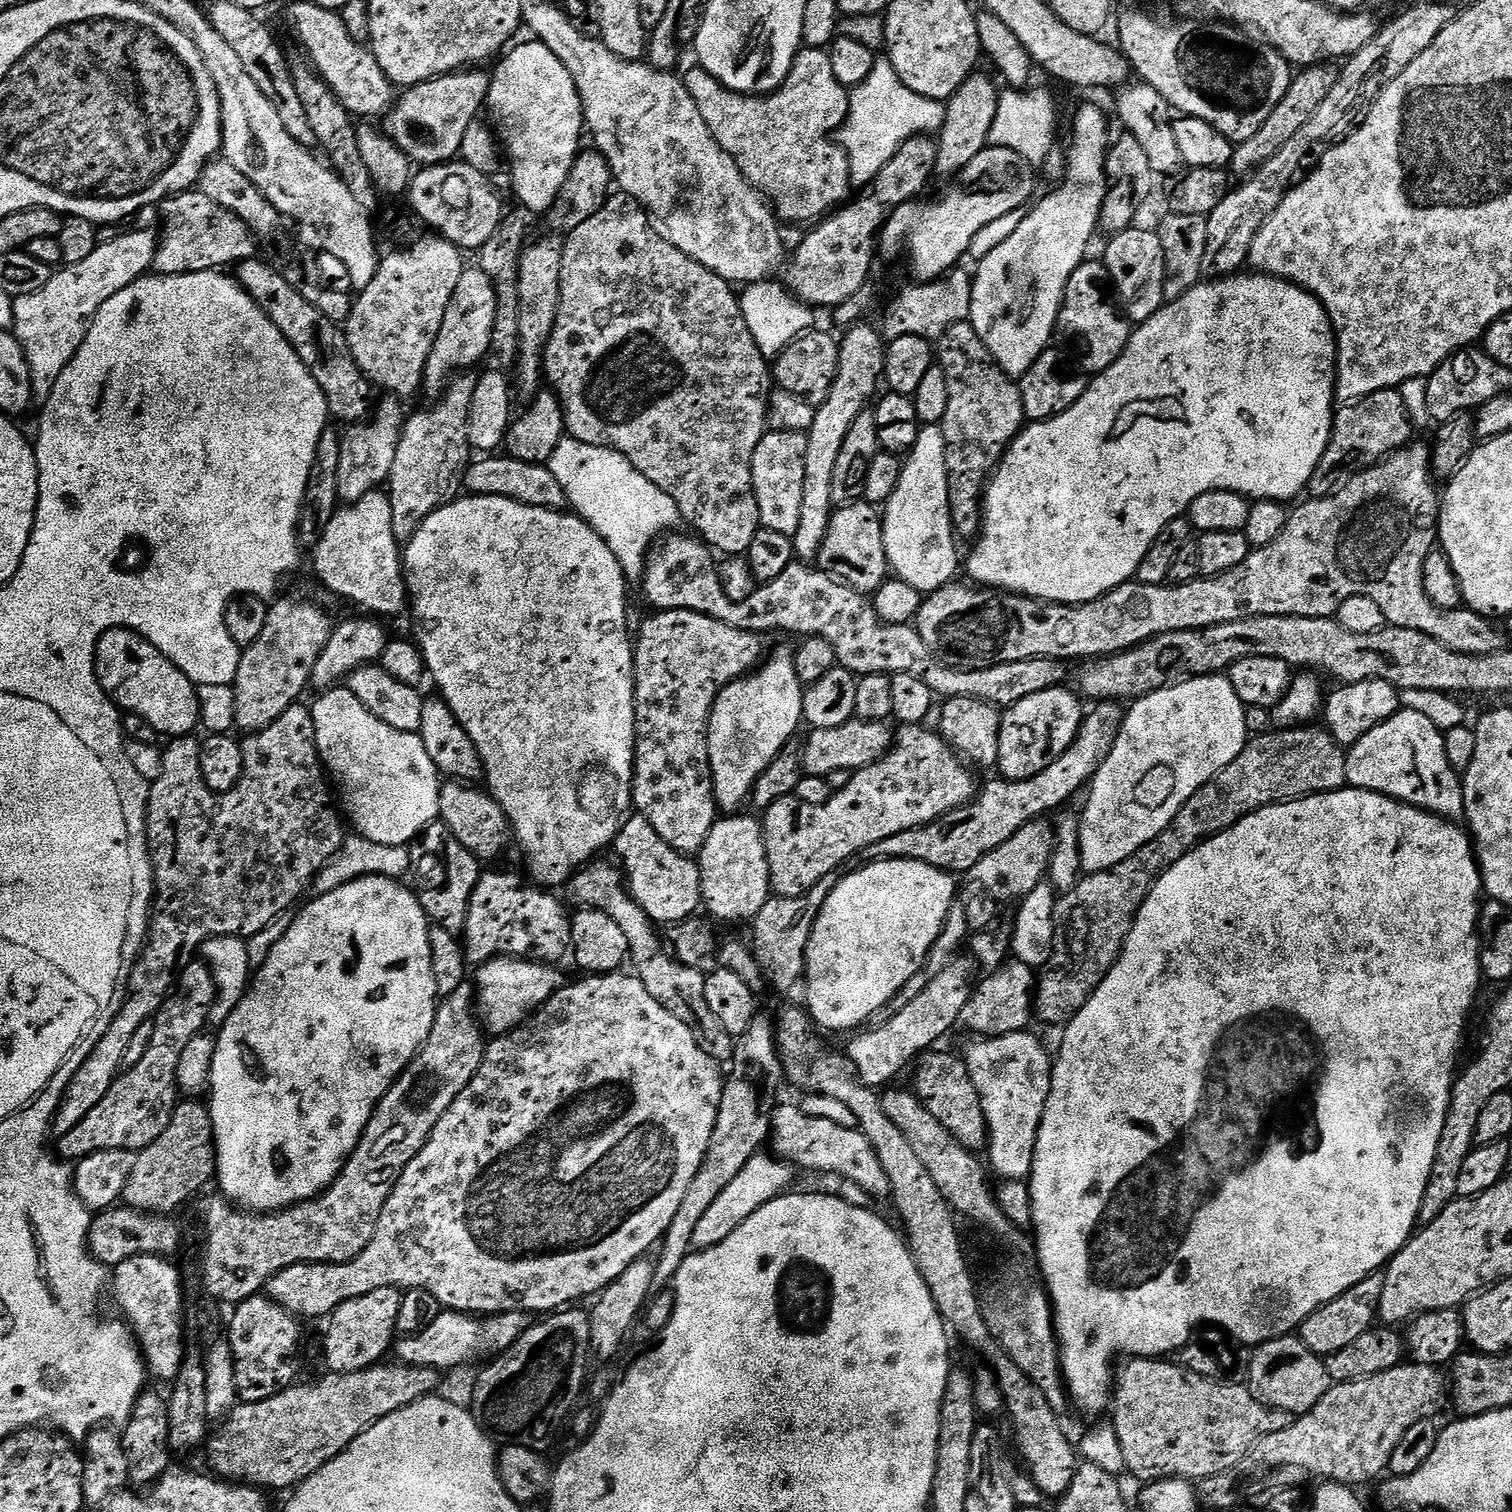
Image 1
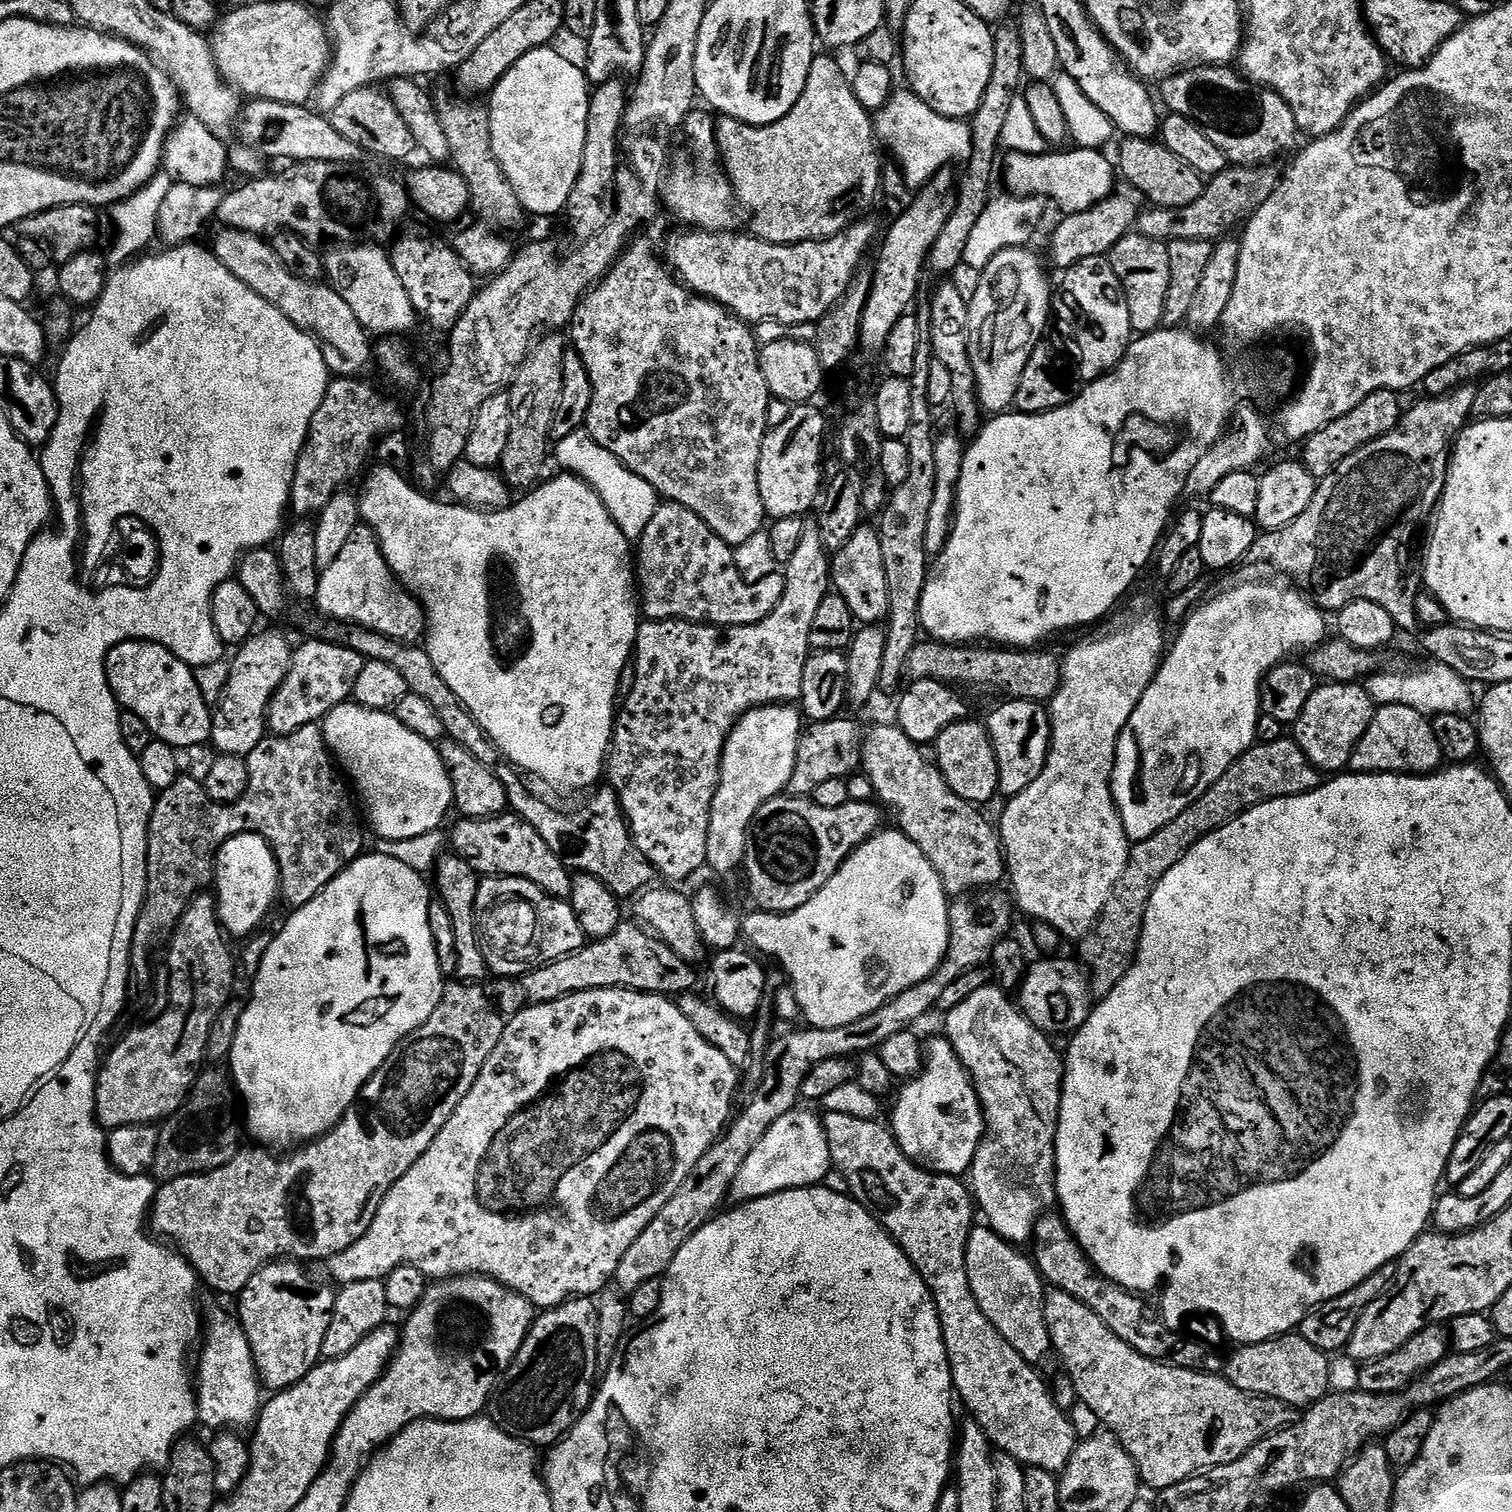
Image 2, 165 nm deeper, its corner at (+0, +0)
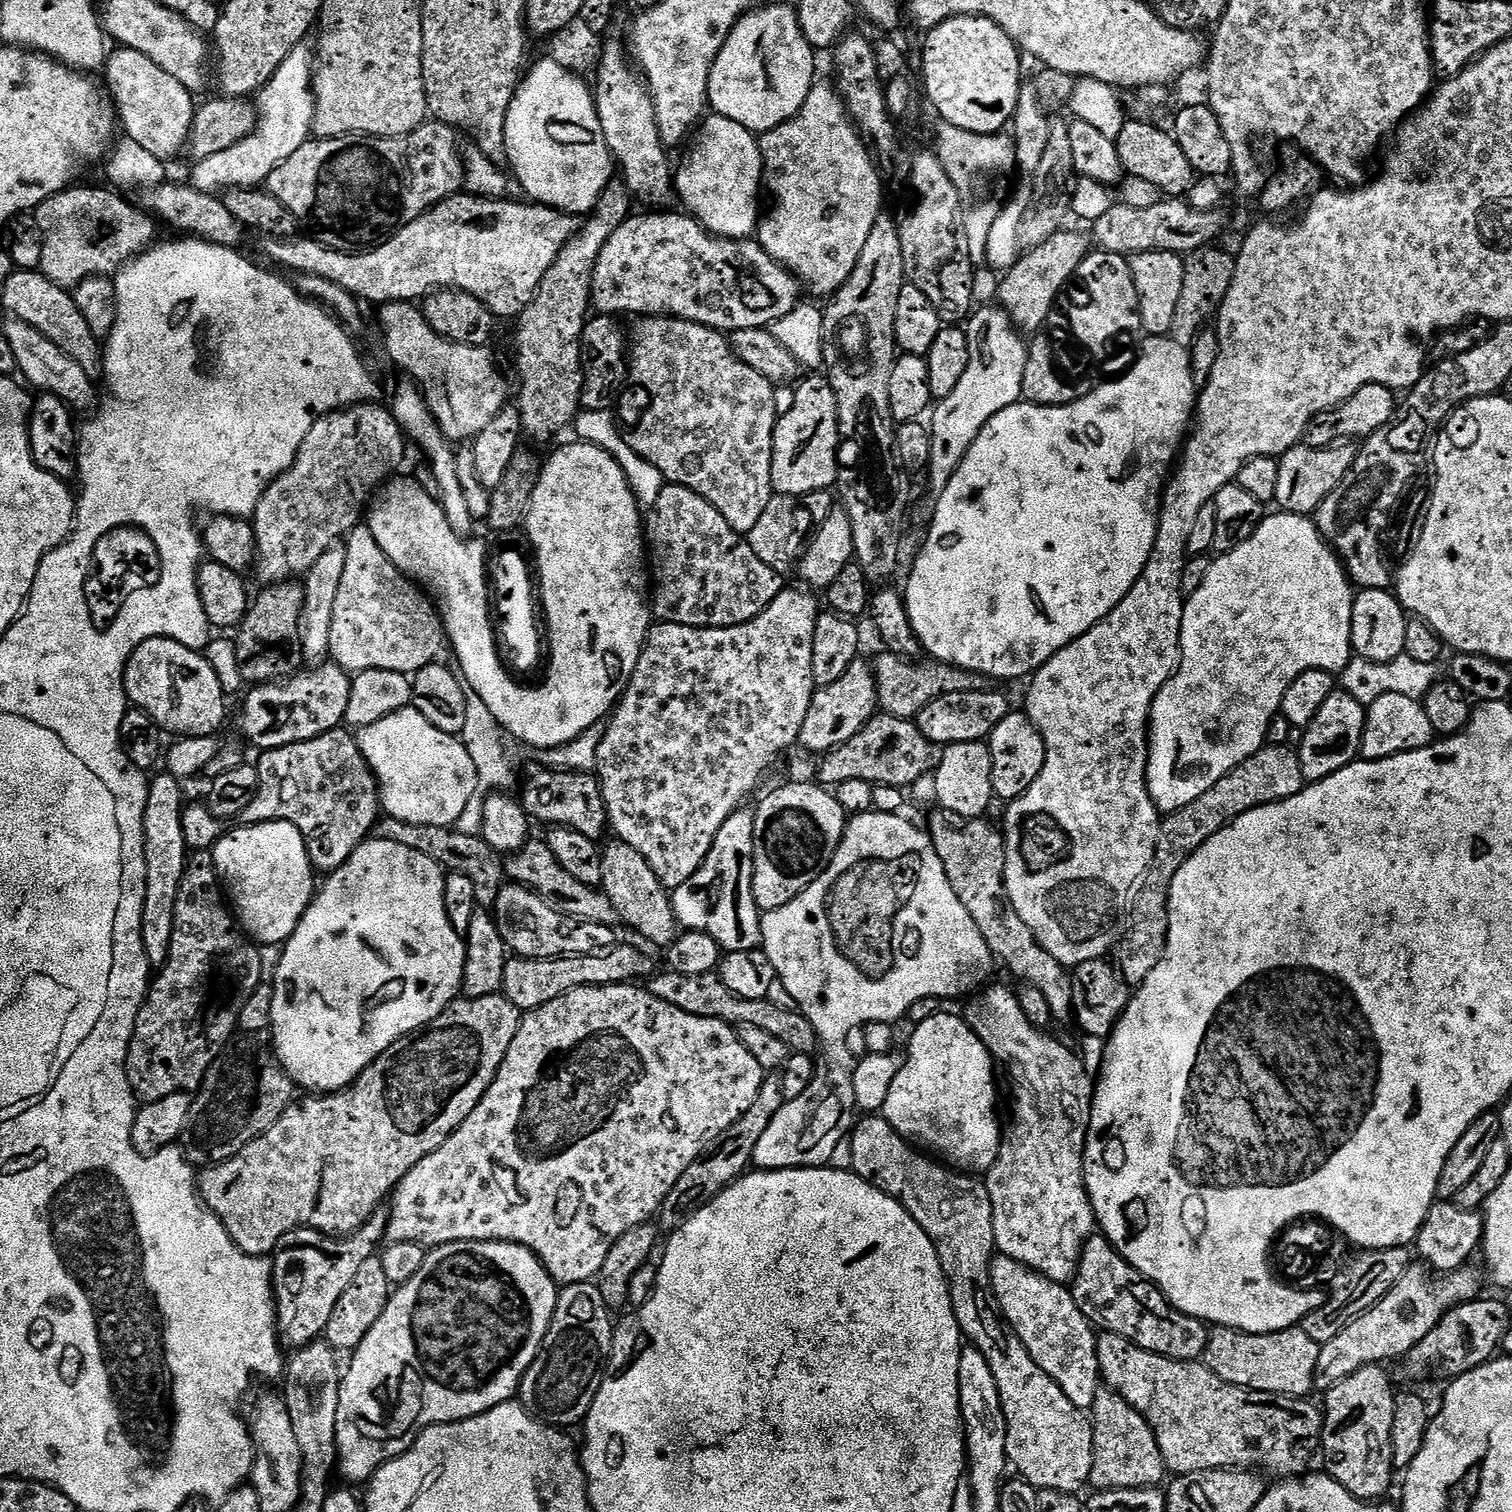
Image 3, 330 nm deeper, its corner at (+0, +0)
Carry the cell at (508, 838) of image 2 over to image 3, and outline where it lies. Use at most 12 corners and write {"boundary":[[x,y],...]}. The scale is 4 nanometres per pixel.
{"boundary":[[543,839],[507,857],[509,881],[581,920],[621,923],[604,891],[574,878]]}

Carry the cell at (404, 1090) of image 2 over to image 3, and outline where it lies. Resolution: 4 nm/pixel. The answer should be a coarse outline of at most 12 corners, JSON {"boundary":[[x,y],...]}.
{"boundary":[[502,994],[198,1176],[248,1256],[352,1235],[492,1085]]}

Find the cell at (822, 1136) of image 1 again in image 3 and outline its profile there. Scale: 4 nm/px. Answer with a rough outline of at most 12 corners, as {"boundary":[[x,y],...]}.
{"boundary":[[850,1132],[851,1171],[934,1242],[963,1339],[990,1362],[1009,1465],[1079,1493],[1092,1421],[992,1297],[987,1183],[903,1140]]}

